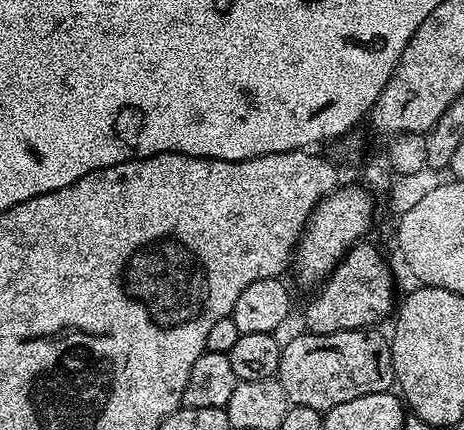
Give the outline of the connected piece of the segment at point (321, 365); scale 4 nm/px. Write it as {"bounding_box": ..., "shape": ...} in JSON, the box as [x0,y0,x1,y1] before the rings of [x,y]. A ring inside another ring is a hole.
{"bounding_box":[276,328,394,411],"shape":[[[376,328],[352,329],[338,333],[301,331],[281,347],[276,379],[280,381],[290,406],[302,405],[322,411],[339,407],[359,395],[388,393],[394,388],[390,338]]]}

